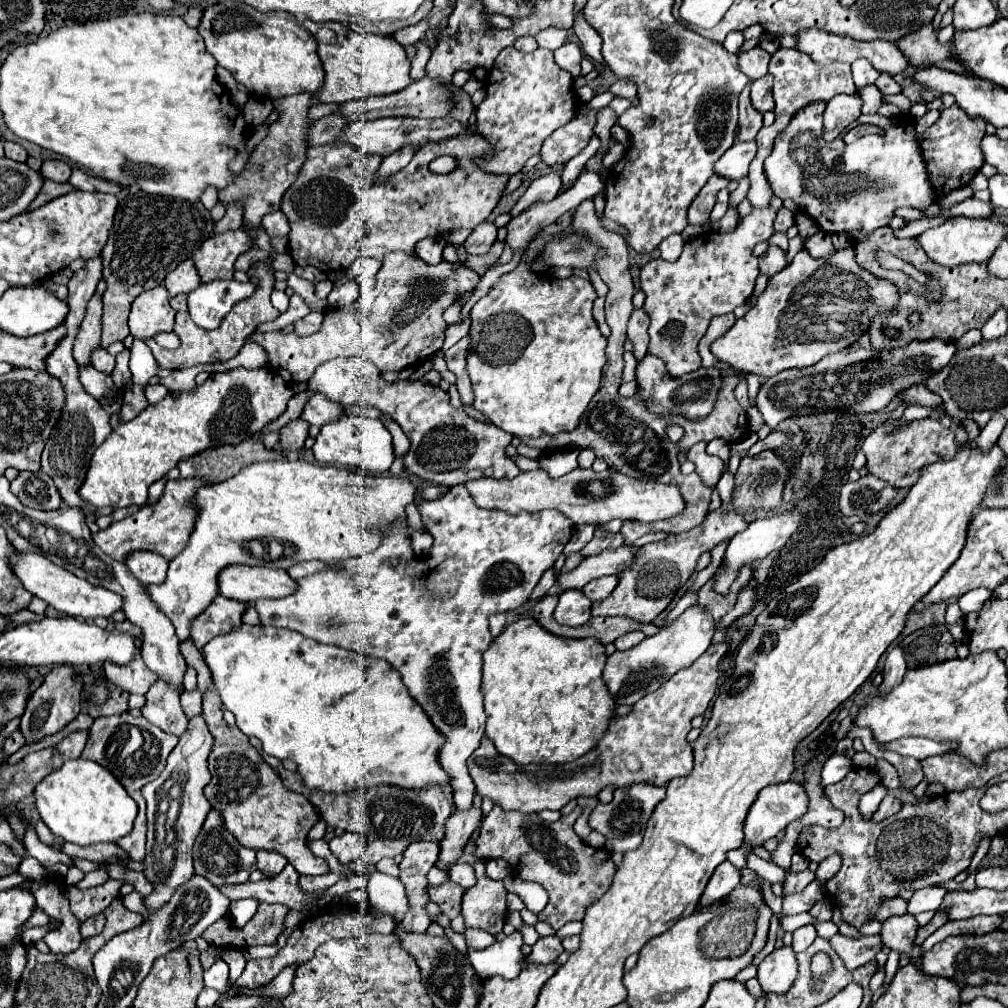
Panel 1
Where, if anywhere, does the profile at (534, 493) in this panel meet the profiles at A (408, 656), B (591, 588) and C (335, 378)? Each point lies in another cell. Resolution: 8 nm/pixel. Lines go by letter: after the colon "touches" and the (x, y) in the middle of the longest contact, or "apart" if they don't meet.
A: touches (518, 511)
B: apart
C: touches (493, 477)

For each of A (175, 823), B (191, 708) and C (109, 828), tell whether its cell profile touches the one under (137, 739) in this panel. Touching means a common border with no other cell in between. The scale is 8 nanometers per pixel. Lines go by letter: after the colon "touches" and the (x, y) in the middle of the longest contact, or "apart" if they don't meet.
A: touches (145, 800)
B: apart
C: touches (123, 787)

